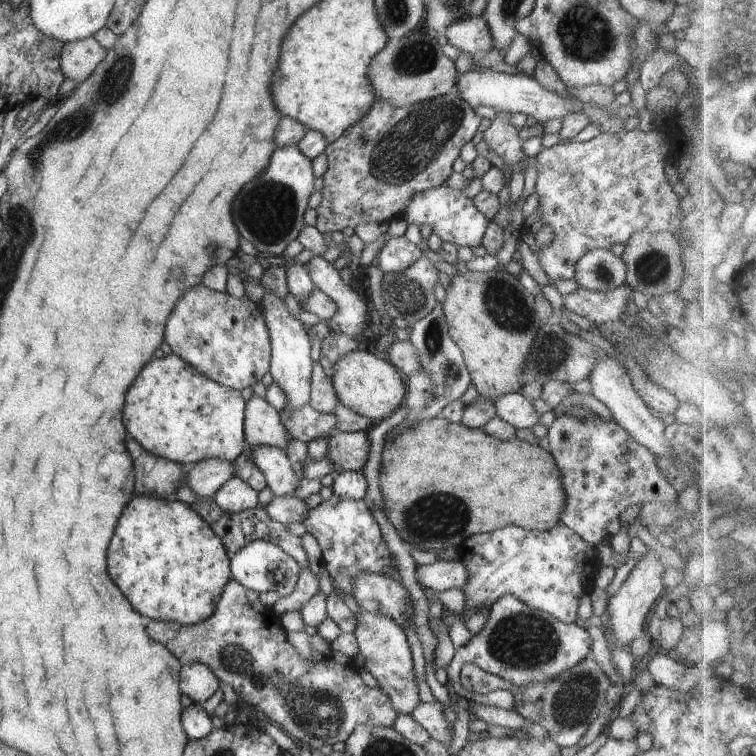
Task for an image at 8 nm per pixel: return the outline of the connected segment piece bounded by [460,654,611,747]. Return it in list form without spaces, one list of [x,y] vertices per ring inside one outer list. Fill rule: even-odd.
[[[591,654],[576,667],[565,669],[559,676],[540,683],[518,687],[469,663],[462,668],[460,681],[466,690],[478,694],[487,694],[498,689],[508,690],[516,699],[514,709],[526,721],[551,729],[550,739],[560,747],[572,747],[580,742],[597,717],[606,711],[608,705],[605,695],[611,686],[608,676]]]

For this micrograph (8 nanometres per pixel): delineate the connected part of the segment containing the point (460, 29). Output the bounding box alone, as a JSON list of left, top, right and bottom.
[444,15,493,56]

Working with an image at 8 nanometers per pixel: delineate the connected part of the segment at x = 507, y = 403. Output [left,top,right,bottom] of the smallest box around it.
[494,393,541,429]

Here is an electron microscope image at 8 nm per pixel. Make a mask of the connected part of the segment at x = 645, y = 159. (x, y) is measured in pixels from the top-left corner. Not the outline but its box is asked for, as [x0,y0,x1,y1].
[536,124,690,281]

